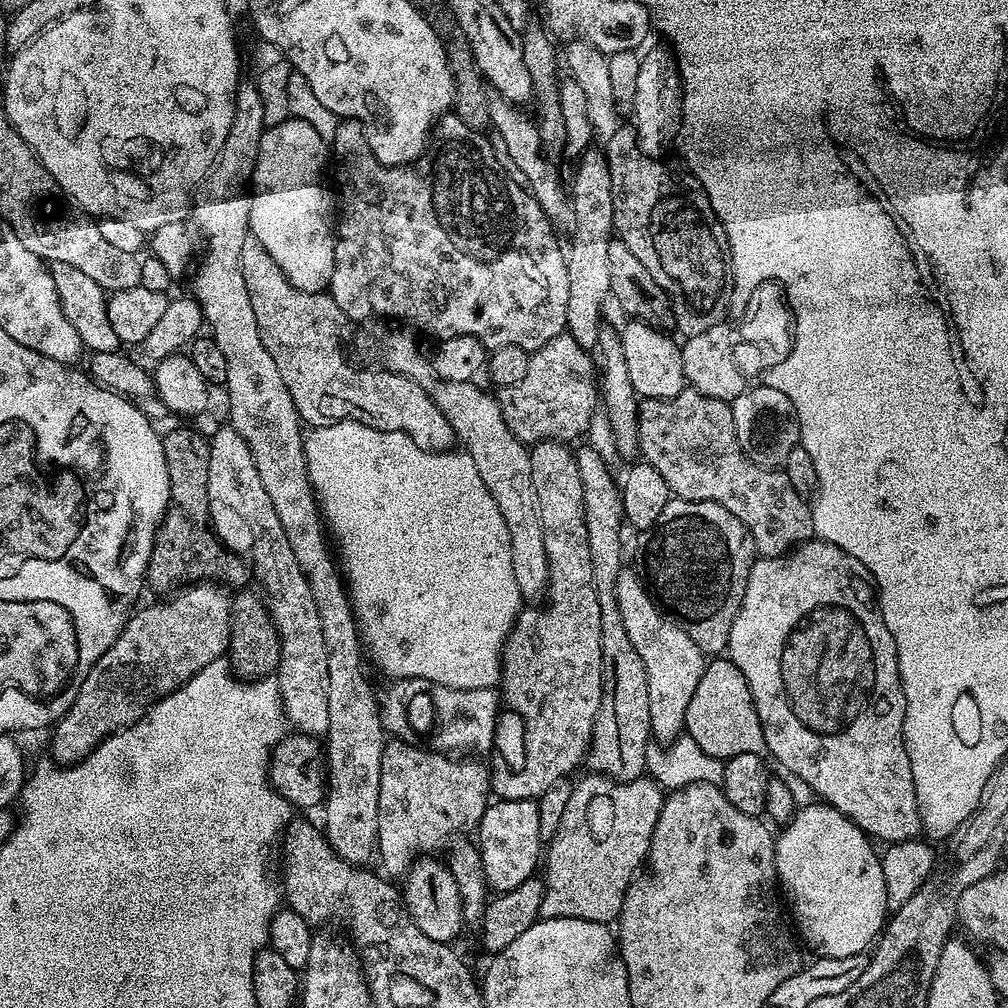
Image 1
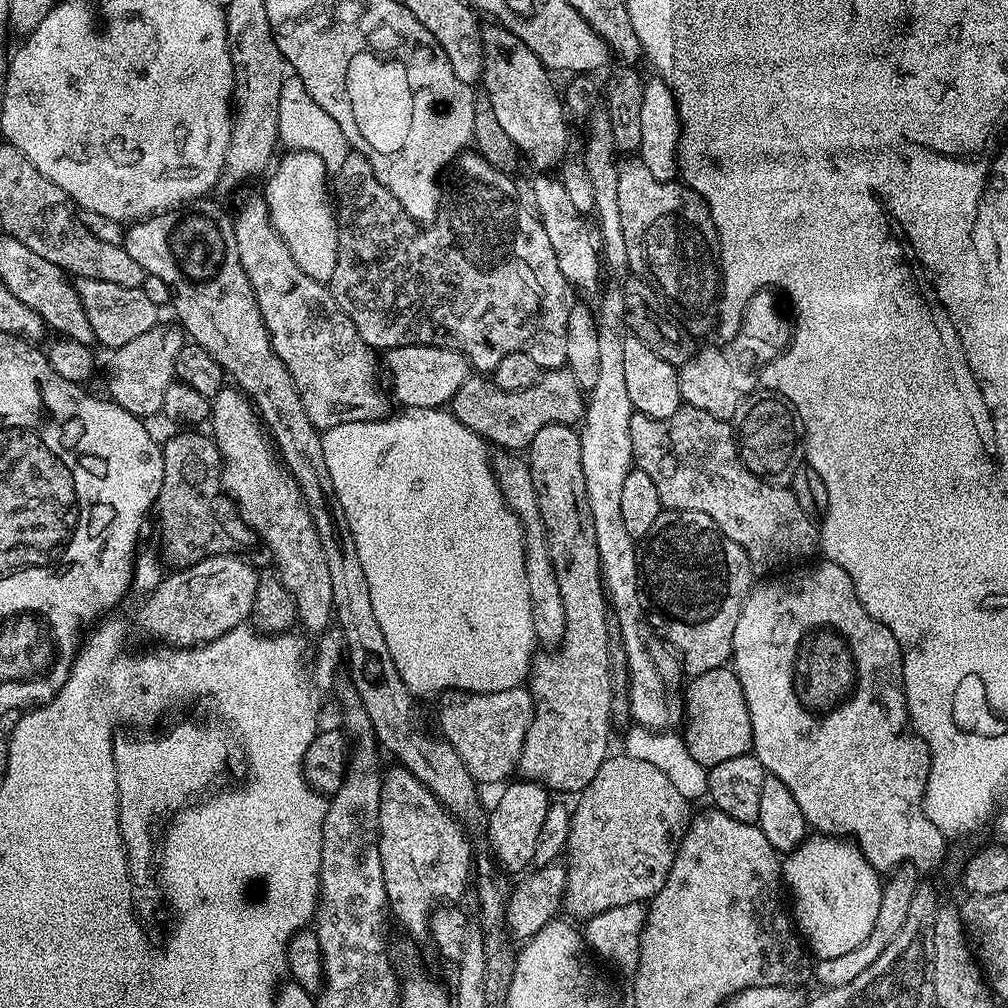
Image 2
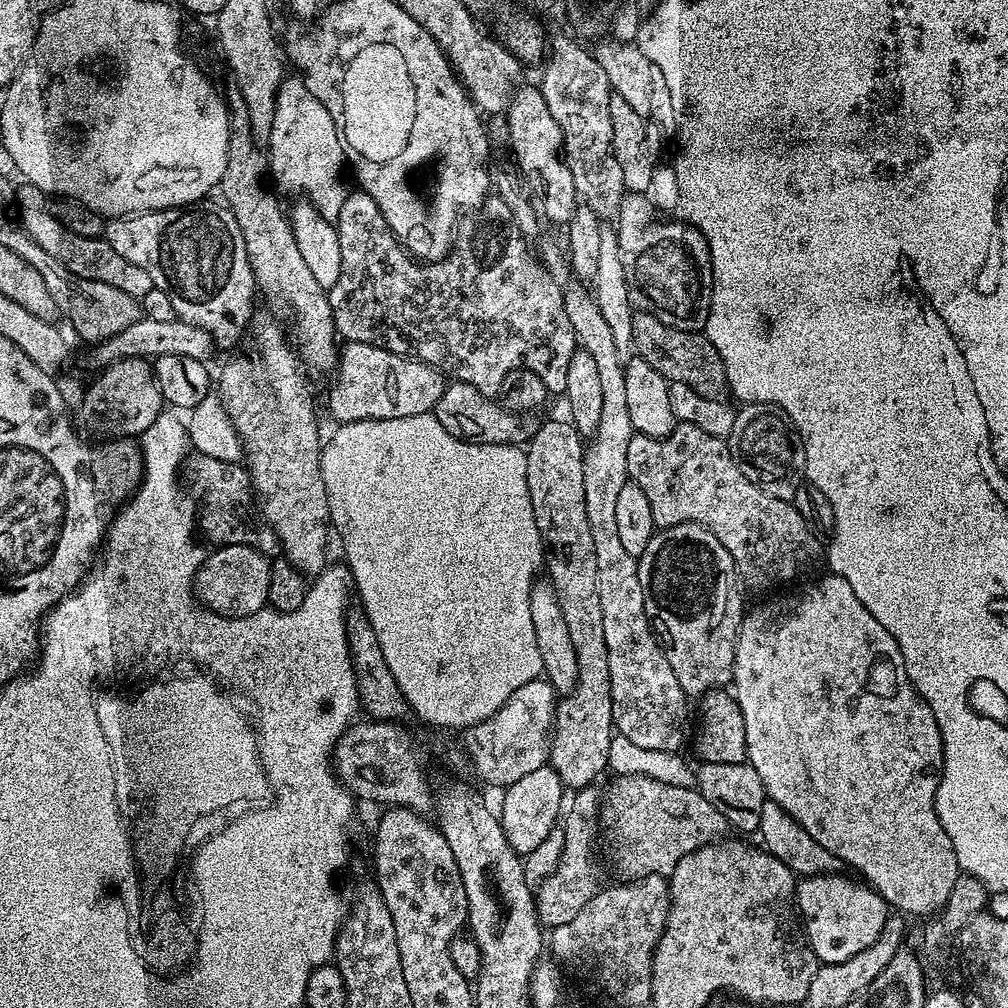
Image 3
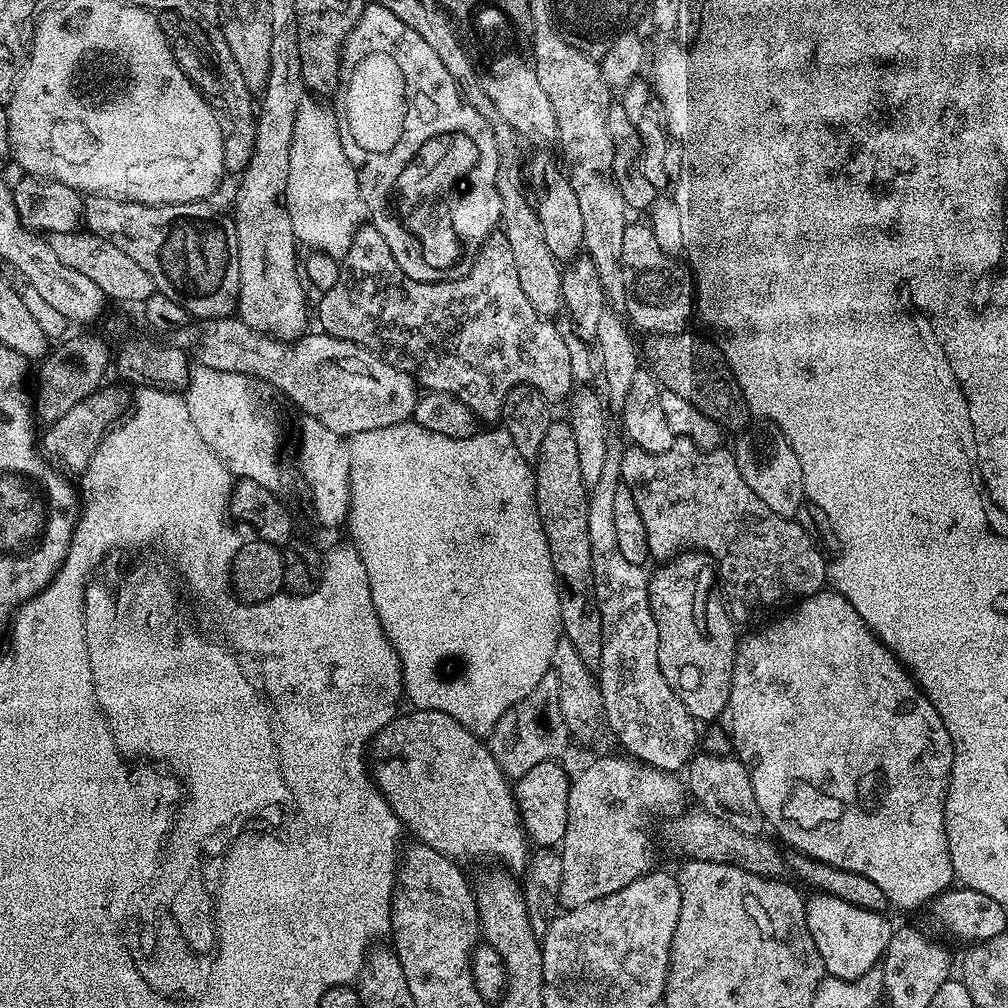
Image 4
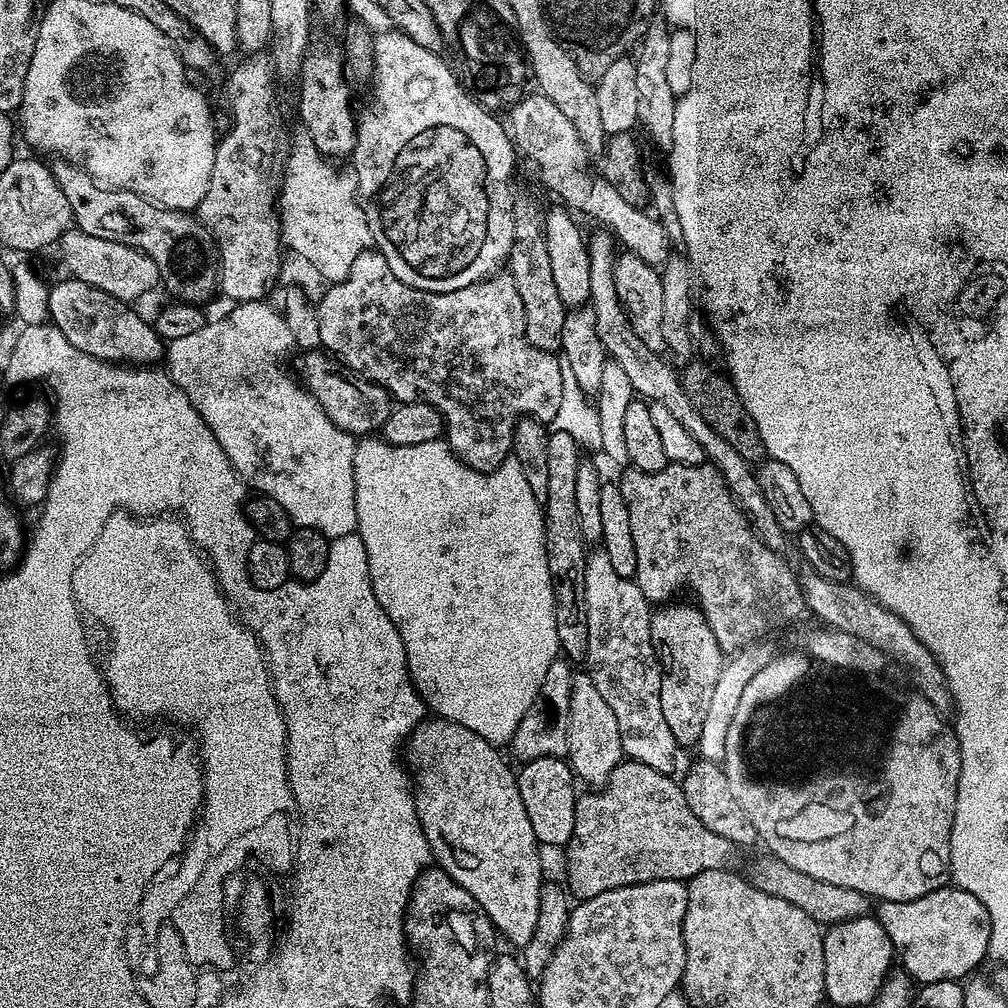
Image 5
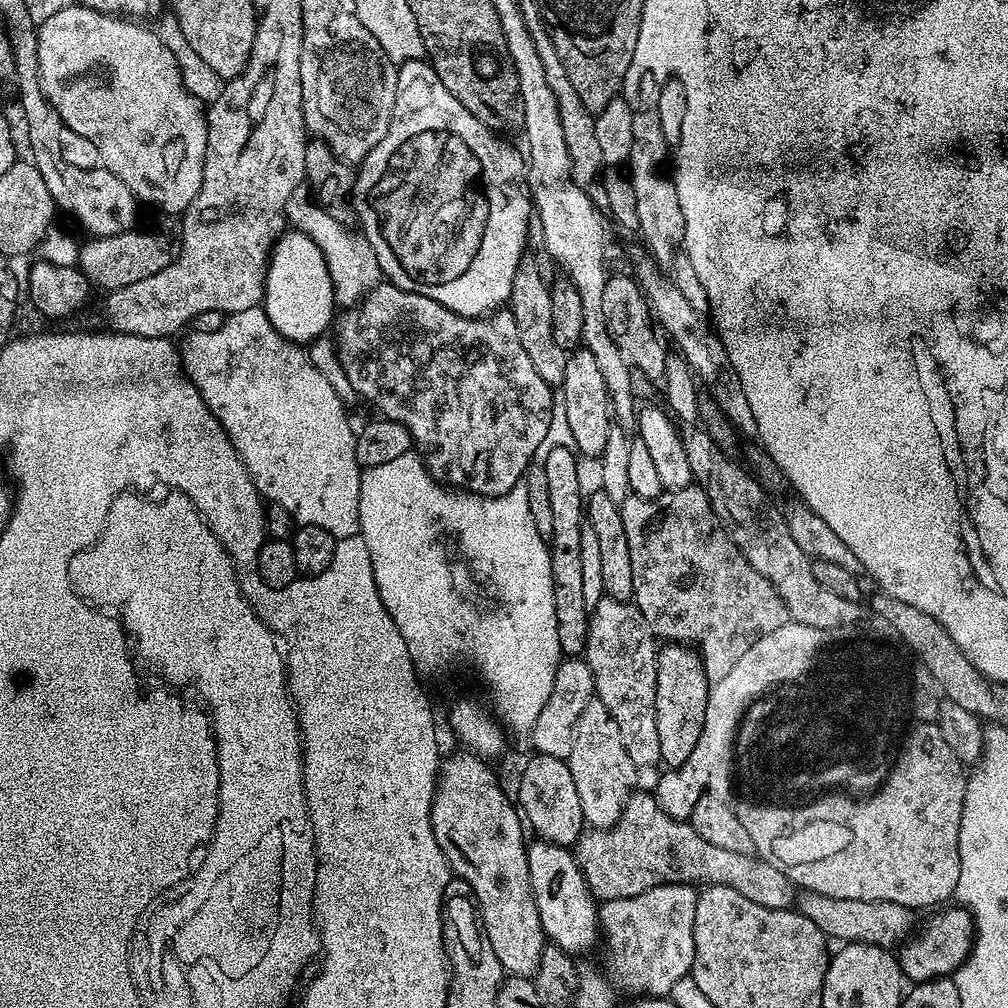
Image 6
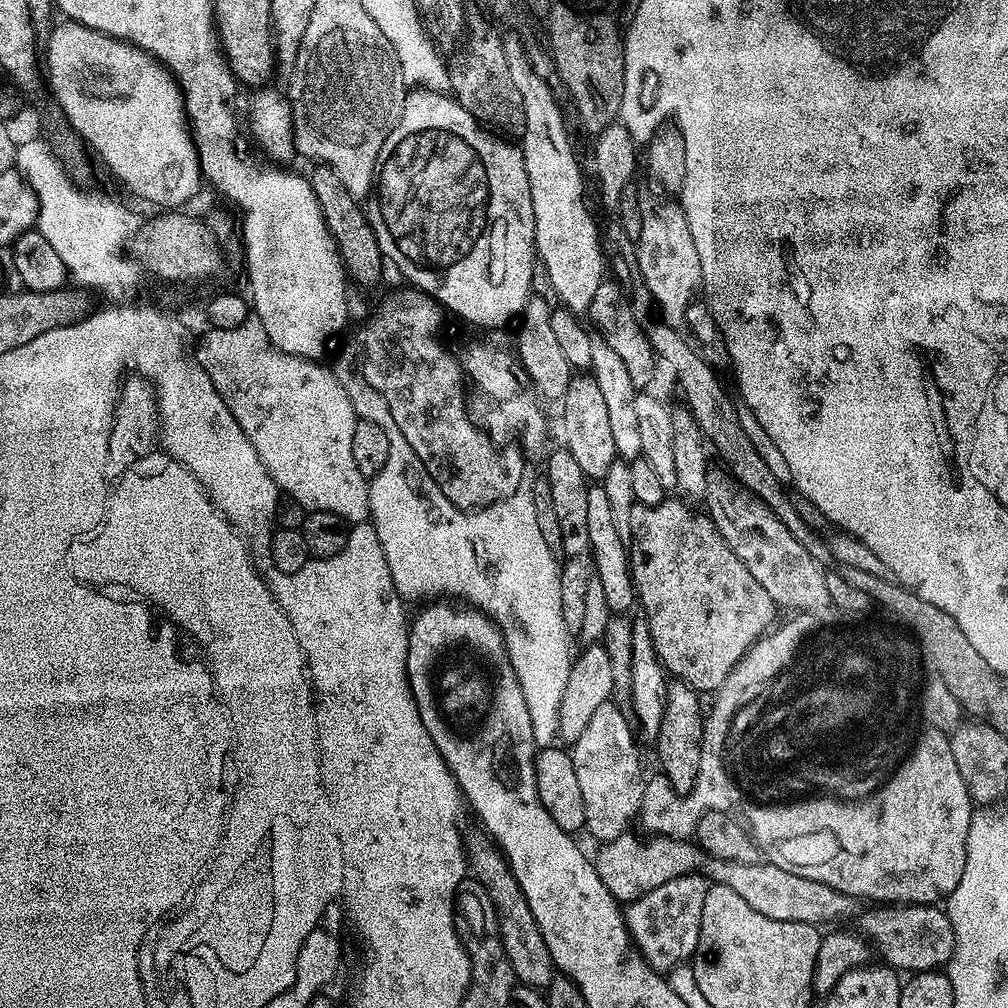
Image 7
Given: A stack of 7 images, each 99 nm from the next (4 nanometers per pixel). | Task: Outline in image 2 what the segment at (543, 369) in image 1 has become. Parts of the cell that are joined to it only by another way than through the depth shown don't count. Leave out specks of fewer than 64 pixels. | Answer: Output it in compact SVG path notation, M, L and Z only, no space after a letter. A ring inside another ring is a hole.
M567 367L541 371L538 382L534 382L534 386L521 392L507 392L499 388L487 375L472 374L469 375L466 382L462 382L462 386L458 386L458 394L454 394L454 398L450 401L450 411L458 418L458 422L462 422L462 426L466 426L471 432L476 432L479 436L484 437L489 445L497 444L500 450L527 449L528 445L534 442L534 434L538 434L538 430L542 430L542 426L575 425L583 417L585 407L586 400L582 395L582 389Z

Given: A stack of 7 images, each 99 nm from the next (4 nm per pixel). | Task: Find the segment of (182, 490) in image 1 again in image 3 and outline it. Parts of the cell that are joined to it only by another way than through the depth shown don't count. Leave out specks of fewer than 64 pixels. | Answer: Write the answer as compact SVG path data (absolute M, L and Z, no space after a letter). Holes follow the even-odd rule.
M193 451L185 459L182 472L186 480L188 476L189 482L198 491L204 492L204 497L200 500L200 508L198 504L198 532L209 545L210 543L212 546L248 544L269 558L279 557L283 553L284 547L275 530L267 526L259 528L252 521L251 512L254 512L252 477L248 475L247 467L243 463L227 464L218 458Z

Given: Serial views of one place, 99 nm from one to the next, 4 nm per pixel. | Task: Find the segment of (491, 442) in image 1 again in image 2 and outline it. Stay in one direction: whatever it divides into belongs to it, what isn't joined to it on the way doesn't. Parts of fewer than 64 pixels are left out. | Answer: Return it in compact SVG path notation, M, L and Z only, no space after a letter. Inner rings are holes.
M500 454L494 460L494 471L496 481L504 495L504 501L508 503L508 509L513 512L520 520L520 525L524 528L524 549L526 550L526 590L530 590L530 614L534 618L534 634L537 641L545 649L555 650L560 647L566 634L566 606L562 606L562 590L558 590L558 574L554 574L554 562L550 558L550 546L544 536L544 523L542 514L536 505L536 491L532 475L528 469L527 463L523 459L515 460L515 455Z

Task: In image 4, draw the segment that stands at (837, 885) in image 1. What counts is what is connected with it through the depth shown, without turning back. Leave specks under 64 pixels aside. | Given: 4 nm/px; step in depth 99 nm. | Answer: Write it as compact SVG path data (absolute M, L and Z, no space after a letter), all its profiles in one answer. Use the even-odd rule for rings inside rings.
M827 894L813 897L804 905L806 926L810 926L810 938L814 938L814 946L818 946L825 973L834 978L853 980L877 967L885 957L894 931L894 924L887 920L889 917L882 912L850 906L850 902L842 902L842 898Z

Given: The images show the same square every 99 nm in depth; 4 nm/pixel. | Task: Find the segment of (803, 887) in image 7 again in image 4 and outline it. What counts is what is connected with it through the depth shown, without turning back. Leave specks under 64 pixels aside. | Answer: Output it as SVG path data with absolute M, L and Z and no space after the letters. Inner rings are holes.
M604 756L601 760L586 765L577 776L575 773L571 777L572 785L566 810L566 834L559 849L564 867L560 891L561 909L571 910L586 906L587 903L622 890L624 886L629 886L636 879L652 872L652 863L656 860L656 852L652 849L652 823L655 822L656 816L662 815L663 812L679 813L684 796L686 800L686 788L679 775L620 756Z

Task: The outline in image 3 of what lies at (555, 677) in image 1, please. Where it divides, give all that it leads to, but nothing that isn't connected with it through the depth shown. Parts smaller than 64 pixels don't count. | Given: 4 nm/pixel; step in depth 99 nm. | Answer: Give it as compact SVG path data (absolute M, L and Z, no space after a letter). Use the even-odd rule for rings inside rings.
M567 419L548 420L537 432L535 429L531 433L526 451L526 481L530 486L534 518L546 549L546 572L556 585L558 606L562 606L562 615L566 617L566 626L570 626L570 638L574 638L574 650L578 654L576 688L556 706L548 764L556 771L565 789L579 790L595 785L596 779L606 772L614 735L610 666L606 654L606 633L602 631L602 602L598 598L598 562L594 562L594 538L590 535L590 518L586 518L586 486L582 486L586 440Z

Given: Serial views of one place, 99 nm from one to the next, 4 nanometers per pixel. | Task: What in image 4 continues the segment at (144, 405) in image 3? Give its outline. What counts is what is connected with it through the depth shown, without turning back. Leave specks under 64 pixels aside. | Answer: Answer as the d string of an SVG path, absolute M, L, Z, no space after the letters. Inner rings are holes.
M104 386L92 392L82 402L78 402L78 406L73 406L62 418L58 418L58 422L47 425L45 432L48 433L45 436L43 433L42 451L45 457L51 458L57 465L65 464L65 466L60 466L67 469L69 473L79 474L83 472L90 458L96 452L100 439L108 433L109 428L121 419L122 413L125 411L123 394L116 388L108 387Z

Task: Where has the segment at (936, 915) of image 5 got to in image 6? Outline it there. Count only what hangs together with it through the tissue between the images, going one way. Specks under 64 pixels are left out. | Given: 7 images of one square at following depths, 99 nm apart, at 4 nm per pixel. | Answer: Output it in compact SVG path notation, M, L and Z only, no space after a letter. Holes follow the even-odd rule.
M948 907L940 910L945 910L945 912L937 911L932 914L937 914L937 916L930 917L925 922L924 929L922 929L922 924L919 931L903 941L902 947L899 949L901 952L898 952L898 959L900 961L900 971L909 981L919 982L921 980L939 980L951 977L959 968L960 963L972 951L972 937L974 935L972 913L967 908Z

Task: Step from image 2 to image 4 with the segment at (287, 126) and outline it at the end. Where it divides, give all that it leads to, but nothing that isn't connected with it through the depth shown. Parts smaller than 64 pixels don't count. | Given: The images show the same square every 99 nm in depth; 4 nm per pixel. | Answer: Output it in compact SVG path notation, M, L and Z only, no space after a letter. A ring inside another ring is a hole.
M305 98L294 118L294 132L290 138L290 172L286 174L284 205L294 226L294 234L301 245L312 252L342 258L354 242L354 234L365 223L366 209L360 197L358 174L346 158L340 141L340 126L316 98Z

